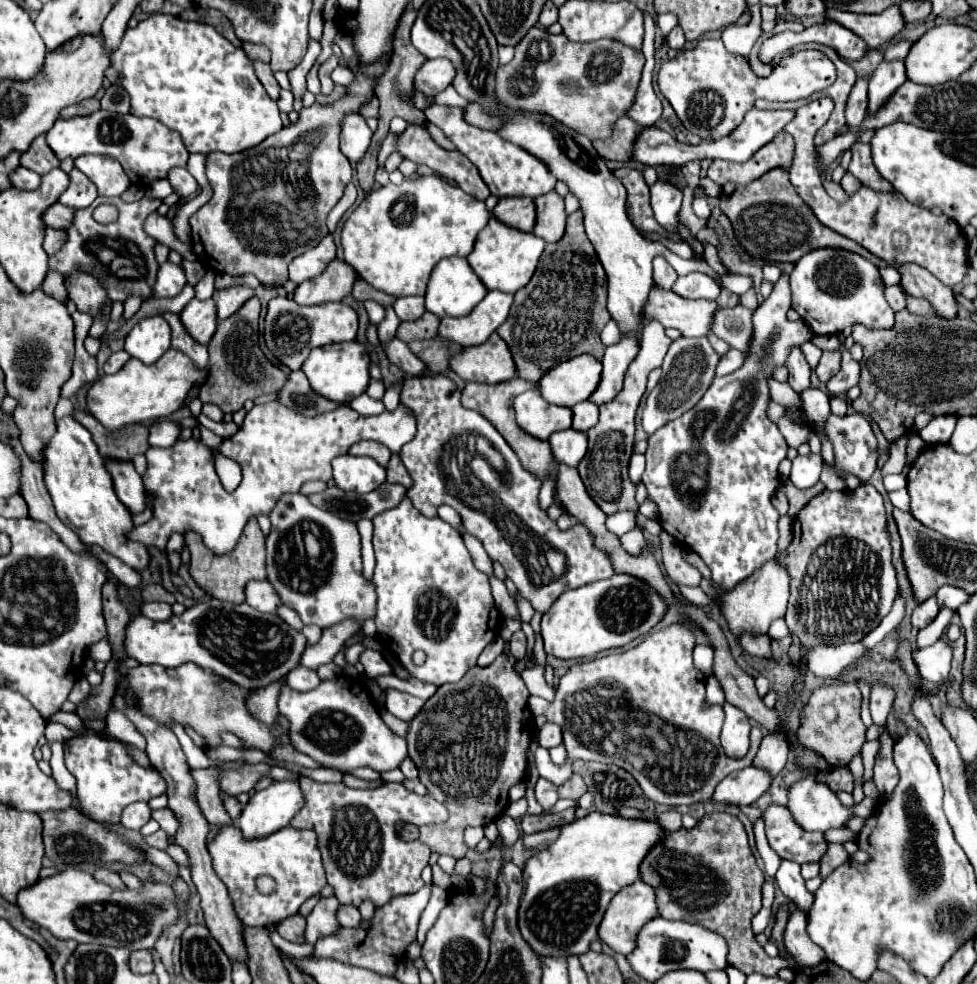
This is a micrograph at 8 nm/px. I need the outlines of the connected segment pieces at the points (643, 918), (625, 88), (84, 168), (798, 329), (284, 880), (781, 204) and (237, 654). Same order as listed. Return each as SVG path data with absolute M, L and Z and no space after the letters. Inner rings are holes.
M634 881L632 885L624 887L618 895L614 895L614 899L610 901L610 907L604 913L604 919L598 927L598 935L600 941L606 943L610 949L614 949L616 953L624 953L628 955L634 949L634 941L638 931L642 929L644 923L648 923L650 919L658 917L658 909L656 909L656 901L654 901L654 889L650 885L646 885L644 881Z
M532 27L516 45L516 55L496 71L496 95L502 107L542 111L580 131L588 139L604 139L612 125L622 117L640 83L644 55L614 39L574 43L566 35L552 35L544 27Z
M82 155L74 159L74 167L88 175L88 179L96 185L98 195L114 197L122 195L130 187L130 179L126 177L122 165L106 155Z
M782 275L774 285L770 297L754 311L754 339L750 339L750 351L746 351L742 367L726 377L714 379L706 395L686 411L686 415L666 423L656 433L648 437L646 449L646 469L642 481L648 489L648 497L658 505L660 525L674 535L674 539L692 551L696 551L708 569L712 571L712 583L730 591L740 581L748 579L762 563L774 559L776 541L778 541L778 511L772 507L770 499L780 483L778 465L786 457L786 441L778 427L768 419L770 387L768 381L774 375L776 367L784 367L790 347L810 341L814 333L806 327L804 321L788 321L786 313L790 309L790 285L788 277ZM676 483L688 483L688 493L682 495Z
M224 825L214 841L208 845L208 851L212 855L214 871L228 887L234 911L238 911L238 917L244 925L276 925L288 915L298 913L300 905L308 897L320 893L320 889L326 885L326 871L322 867L322 855L318 851L314 831L284 827L264 839L246 841L238 827ZM258 875L270 875L276 879L276 891L272 895L260 895L256 891L254 877Z
M770 169L766 175L748 185L726 183L720 193L720 209L730 219L736 239L740 241L744 251L754 259L770 263L796 263L798 259L802 259L802 255L820 247L838 247L870 259L876 267L890 267L890 263L882 263L882 259L870 255L870 251L850 241L848 237L822 227L822 223L818 223L806 203L802 203L802 197L794 191L788 179L788 171Z
M220 599L196 603L182 615L162 623L150 621L142 615L134 617L126 625L124 637L126 655L140 663L176 667L180 663L194 661L206 671L224 675L242 689L266 687L268 683L288 675L300 663L304 647L306 637L274 613L260 613L246 603L222 603Z

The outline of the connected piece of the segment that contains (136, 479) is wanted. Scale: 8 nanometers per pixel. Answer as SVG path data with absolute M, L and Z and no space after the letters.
M104 459L108 473L114 481L114 491L118 499L130 509L130 513L140 513L146 507L142 477L136 473L132 461L130 463L114 463L114 459Z

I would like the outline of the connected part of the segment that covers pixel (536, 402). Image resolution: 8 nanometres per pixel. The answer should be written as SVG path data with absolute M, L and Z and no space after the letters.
M530 389L514 399L516 423L536 439L546 441L554 431L568 429L572 425L572 411L546 403L538 389Z

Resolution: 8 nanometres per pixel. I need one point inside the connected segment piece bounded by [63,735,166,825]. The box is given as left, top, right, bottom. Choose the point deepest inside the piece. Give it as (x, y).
(108, 779)

